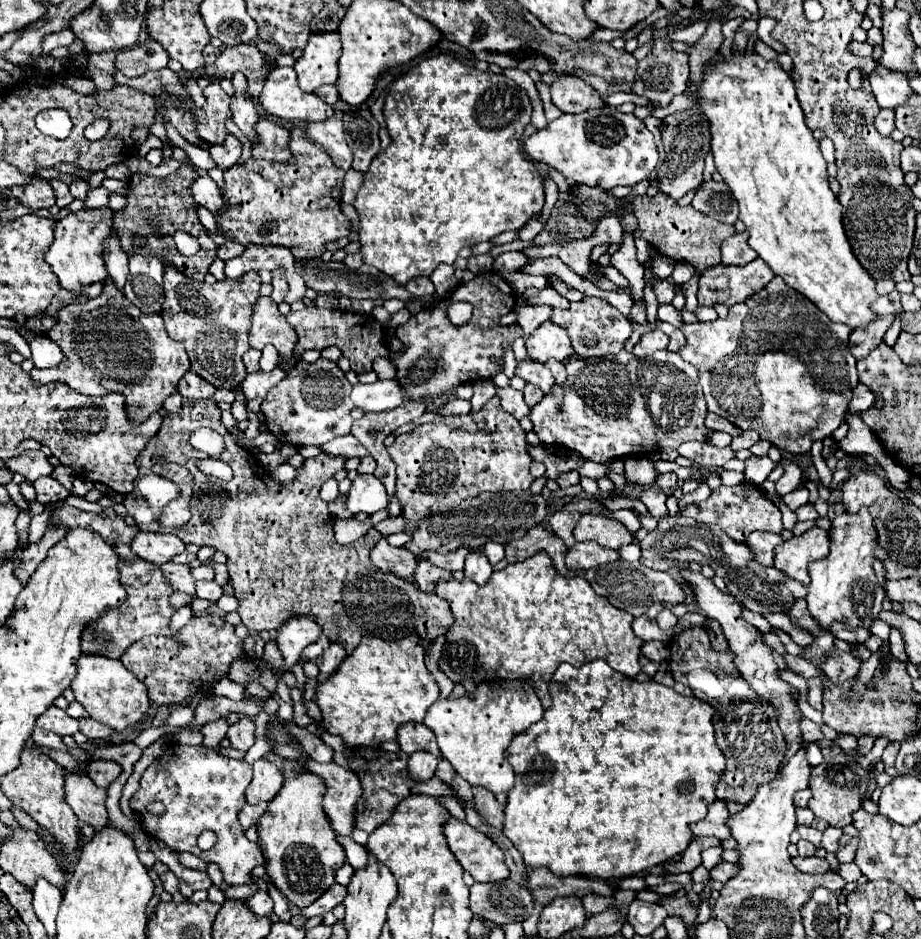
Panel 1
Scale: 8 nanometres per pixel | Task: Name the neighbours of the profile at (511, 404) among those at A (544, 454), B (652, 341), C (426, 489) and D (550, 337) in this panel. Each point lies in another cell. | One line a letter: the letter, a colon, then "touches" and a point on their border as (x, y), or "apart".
A: apart
B: apart
C: touches (506, 410)
D: apart

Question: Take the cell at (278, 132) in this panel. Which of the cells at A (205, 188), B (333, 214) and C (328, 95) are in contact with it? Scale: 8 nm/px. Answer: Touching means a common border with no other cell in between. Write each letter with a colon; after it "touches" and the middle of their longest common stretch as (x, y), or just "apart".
A: apart
B: touches (279, 161)
C: apart

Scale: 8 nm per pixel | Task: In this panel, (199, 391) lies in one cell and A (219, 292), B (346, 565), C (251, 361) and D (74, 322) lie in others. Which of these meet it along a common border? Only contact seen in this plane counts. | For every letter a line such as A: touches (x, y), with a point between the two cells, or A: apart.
A: touches (203, 378)
B: touches (198, 400)
C: apart
D: touches (181, 379)

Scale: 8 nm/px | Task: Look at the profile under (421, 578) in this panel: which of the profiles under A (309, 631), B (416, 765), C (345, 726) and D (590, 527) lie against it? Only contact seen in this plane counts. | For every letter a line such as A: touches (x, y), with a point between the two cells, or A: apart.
A: apart
B: apart
C: apart
D: apart

